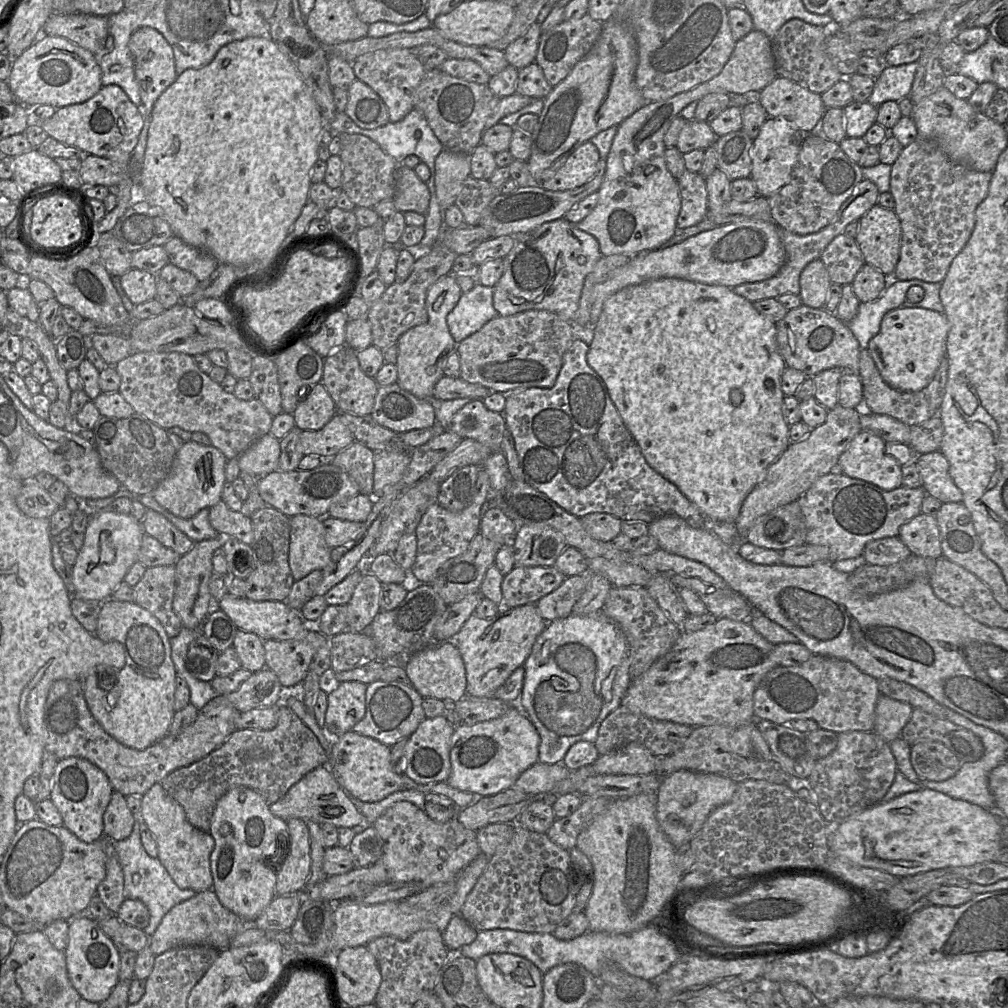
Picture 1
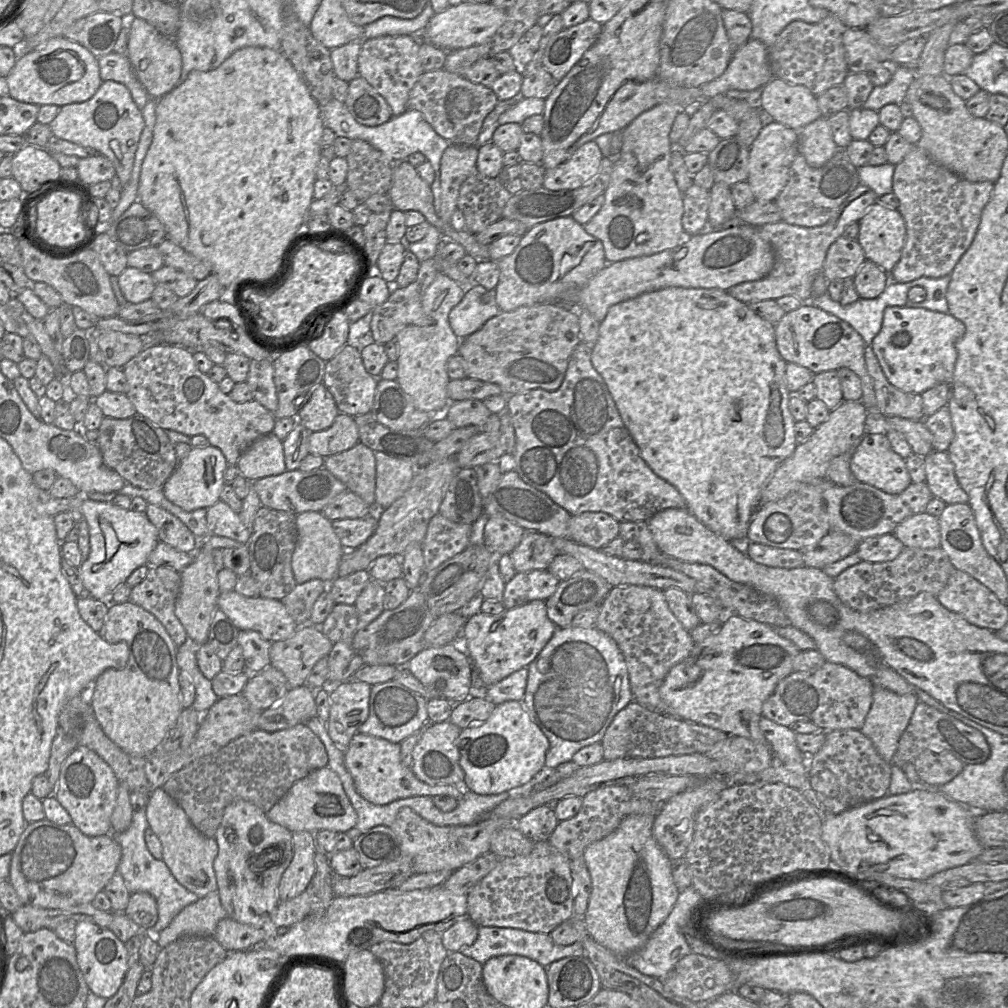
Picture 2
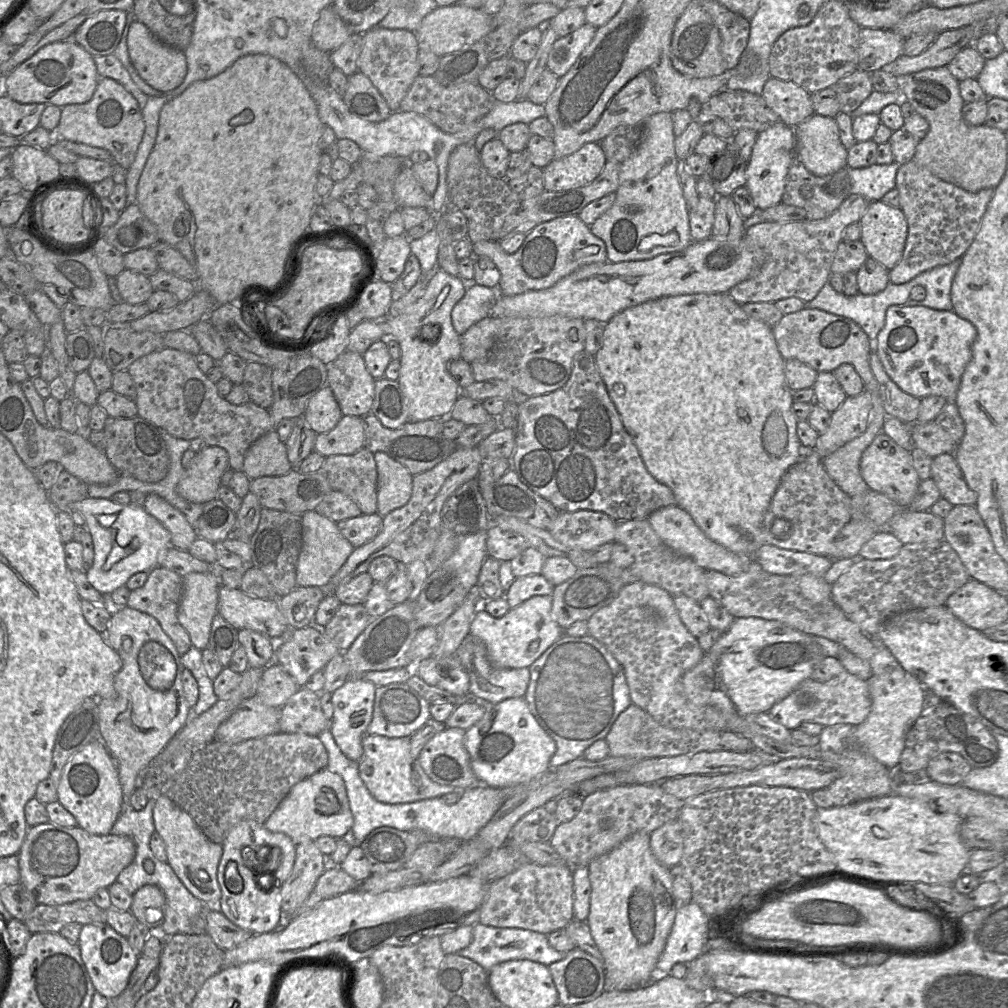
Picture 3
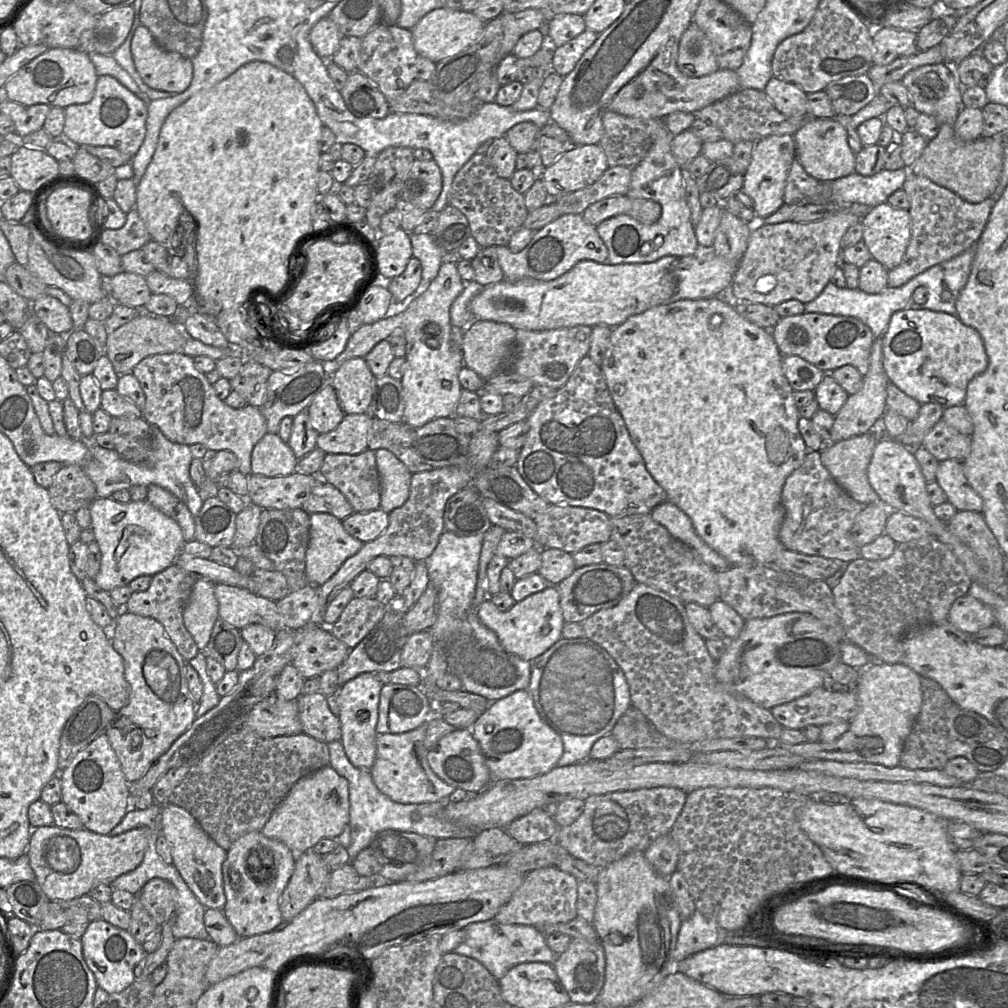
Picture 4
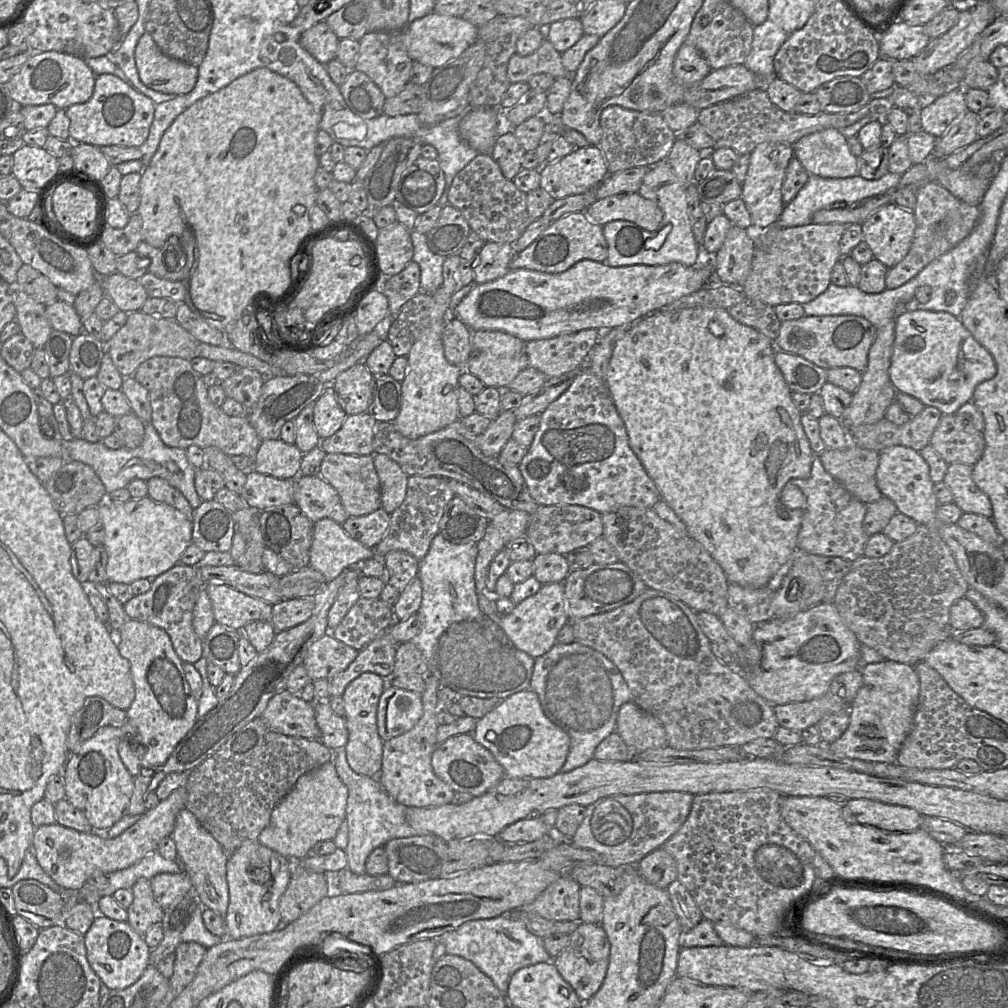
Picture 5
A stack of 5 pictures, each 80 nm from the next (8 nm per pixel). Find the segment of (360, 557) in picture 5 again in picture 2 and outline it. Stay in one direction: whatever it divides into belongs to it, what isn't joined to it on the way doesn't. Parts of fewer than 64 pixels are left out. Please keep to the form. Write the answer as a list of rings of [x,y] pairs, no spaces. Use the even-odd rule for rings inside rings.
[[[307,511],[296,515],[298,538],[292,554],[292,571],[297,584],[318,578],[330,583],[337,577],[344,548],[336,535],[331,520],[322,512]]]

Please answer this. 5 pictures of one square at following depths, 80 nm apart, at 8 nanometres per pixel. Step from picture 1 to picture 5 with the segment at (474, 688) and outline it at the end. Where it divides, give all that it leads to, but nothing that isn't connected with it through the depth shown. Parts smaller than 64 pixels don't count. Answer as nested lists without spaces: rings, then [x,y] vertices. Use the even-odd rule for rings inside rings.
[[[563,582],[543,584],[536,594],[517,604],[514,610],[507,615],[498,613],[495,606],[497,598],[505,597],[497,597],[497,595],[491,597],[487,591],[479,593],[479,608],[502,628],[516,648],[533,658],[547,653],[557,643],[559,631],[569,622],[565,611]]]

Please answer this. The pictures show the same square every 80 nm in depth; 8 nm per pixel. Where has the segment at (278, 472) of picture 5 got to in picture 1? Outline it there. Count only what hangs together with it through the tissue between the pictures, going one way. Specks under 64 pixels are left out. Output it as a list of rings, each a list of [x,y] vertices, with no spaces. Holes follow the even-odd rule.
[[[268,433],[238,456],[240,471],[262,478],[278,470],[280,452],[280,440]]]

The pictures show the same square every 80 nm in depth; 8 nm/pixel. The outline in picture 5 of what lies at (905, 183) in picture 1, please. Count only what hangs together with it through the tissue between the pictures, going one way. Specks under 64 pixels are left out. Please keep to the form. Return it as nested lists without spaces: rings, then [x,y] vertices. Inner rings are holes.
[[[935,182],[916,188],[915,195],[917,201],[913,214],[916,228],[911,248],[902,261],[888,270],[885,281],[887,289],[895,289],[907,283],[932,261],[950,251],[972,232],[980,218],[980,205],[961,201]]]

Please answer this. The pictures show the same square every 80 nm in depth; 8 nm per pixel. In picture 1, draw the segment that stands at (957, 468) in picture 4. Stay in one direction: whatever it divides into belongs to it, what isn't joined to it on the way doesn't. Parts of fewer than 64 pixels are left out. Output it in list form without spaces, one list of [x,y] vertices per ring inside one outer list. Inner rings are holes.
[[[941,451],[916,454],[915,461],[921,477],[921,487],[926,494],[941,503],[961,502],[961,491],[949,474],[949,463]]]

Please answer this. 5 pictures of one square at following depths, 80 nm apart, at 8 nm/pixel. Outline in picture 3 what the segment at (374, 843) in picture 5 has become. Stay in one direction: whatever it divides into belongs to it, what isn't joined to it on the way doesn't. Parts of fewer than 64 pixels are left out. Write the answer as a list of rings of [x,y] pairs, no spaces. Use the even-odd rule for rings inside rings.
[[[329,730],[318,735],[328,752],[327,769],[342,777],[345,783],[350,809],[353,815],[352,831],[356,846],[374,829],[393,827],[400,831],[412,832],[420,830],[438,838],[456,838],[469,841],[477,836],[479,831],[490,821],[502,804],[515,793],[513,788],[492,788],[483,784],[464,790],[462,797],[453,805],[446,805],[439,798],[425,799],[410,803],[385,804],[377,801],[369,792],[360,777],[358,762],[347,758],[336,744]]]

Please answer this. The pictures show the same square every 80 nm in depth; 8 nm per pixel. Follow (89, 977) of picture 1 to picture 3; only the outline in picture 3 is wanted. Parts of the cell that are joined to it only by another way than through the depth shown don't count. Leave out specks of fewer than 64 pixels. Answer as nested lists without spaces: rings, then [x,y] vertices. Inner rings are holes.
[[[107,923],[85,924],[82,926],[77,944],[95,991],[107,999],[120,995],[126,988],[138,959],[127,938],[118,934]]]

